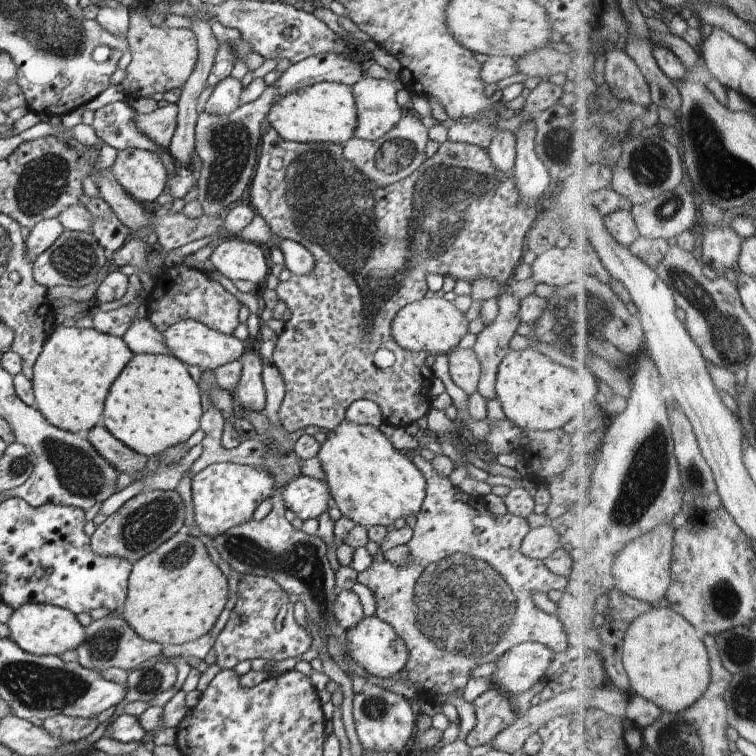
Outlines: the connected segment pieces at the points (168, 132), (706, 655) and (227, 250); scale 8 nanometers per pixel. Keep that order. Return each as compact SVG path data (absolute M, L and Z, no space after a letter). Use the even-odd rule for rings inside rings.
M170 103L169 106L162 107L153 113L142 114L136 112L134 124L140 130L140 134L150 138L161 149L166 149L171 143L171 138L176 130L177 116L177 103Z
M654 606L628 631L625 665L633 682L633 693L653 701L664 711L679 713L693 707L712 686L713 657L704 634L671 606Z
M227 238L210 256L212 266L232 281L250 280L257 287L265 285L268 260L258 244L242 238Z

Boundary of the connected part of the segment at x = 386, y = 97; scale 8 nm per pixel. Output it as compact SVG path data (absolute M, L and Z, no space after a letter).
M365 76L352 87L356 103L356 128L353 136L362 140L378 140L402 118L396 94L404 84L398 80L386 80Z

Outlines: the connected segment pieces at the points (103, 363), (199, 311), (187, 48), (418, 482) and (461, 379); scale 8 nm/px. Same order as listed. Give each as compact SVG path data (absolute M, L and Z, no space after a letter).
M57 324L42 346L33 366L31 380L34 390L34 407L52 426L71 433L80 432L80 430L87 433L91 428L102 423L103 408L108 391L133 356L133 352L128 348L123 337L98 332L94 327L86 329L78 328L77 325L68 327Z
M179 263L164 268L156 276L156 284L146 298L143 311L161 333L181 320L194 319L222 334L232 334L239 324L240 307L239 300L226 291L220 282L212 280L210 276L196 267L190 268Z
M135 8L134 10L129 10L129 29L127 30L127 34L132 60L125 69L125 77L120 83L124 91L126 91L126 101L130 98L152 99L156 93L164 94L169 90L174 90L174 88L180 88L188 82L188 78L190 78L198 58L197 38L192 29L186 27L156 28L146 18L146 9Z
M345 419L334 430L326 431L325 434L326 439L317 455L325 472L325 481L333 498L333 505L339 509L342 517L350 518L355 525L365 529L374 526L390 529L398 518L406 519L418 514L425 497L426 480L412 460L394 448L379 428L370 424L352 424Z
M454 349L448 354L449 375L454 384L467 396L476 392L481 375L481 364L474 349Z

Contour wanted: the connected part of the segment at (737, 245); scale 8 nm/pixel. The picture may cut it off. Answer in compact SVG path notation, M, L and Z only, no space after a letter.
M714 225L700 229L705 232L701 261L706 266L721 274L739 264L746 239L738 236L734 228L718 228Z

